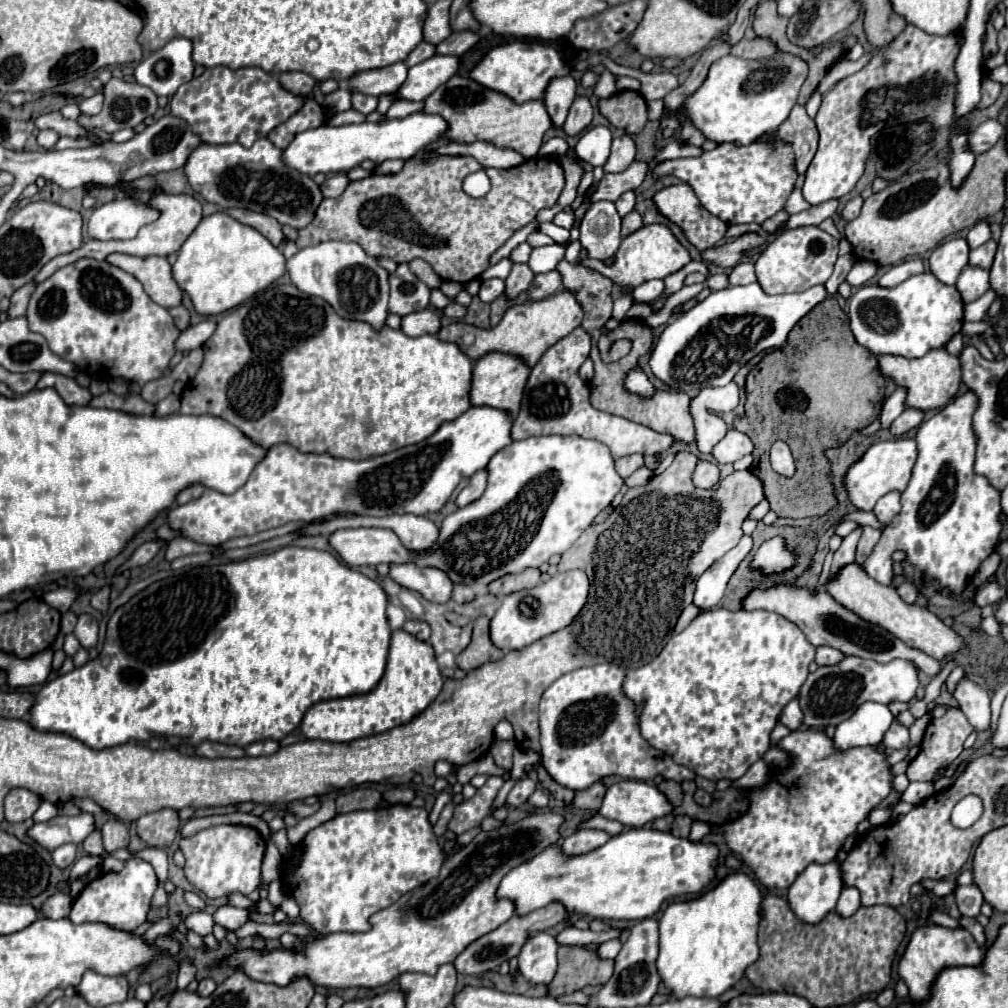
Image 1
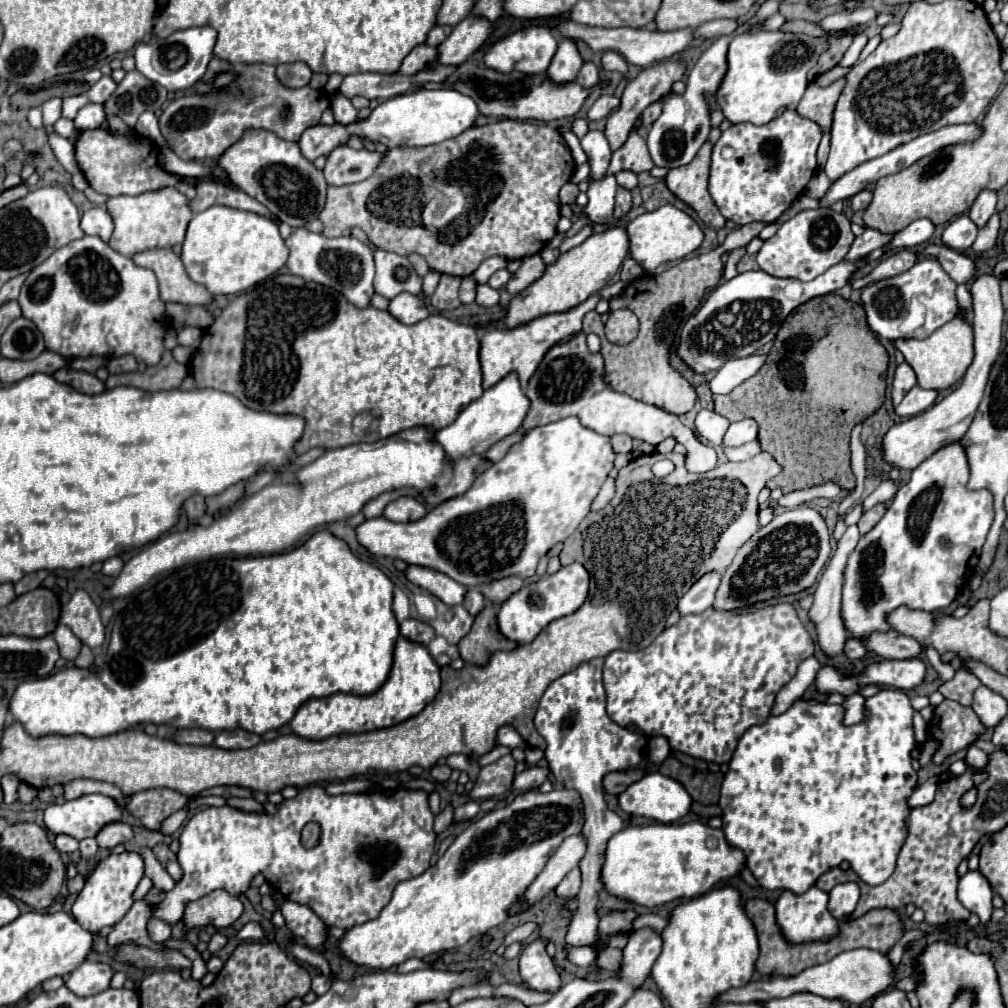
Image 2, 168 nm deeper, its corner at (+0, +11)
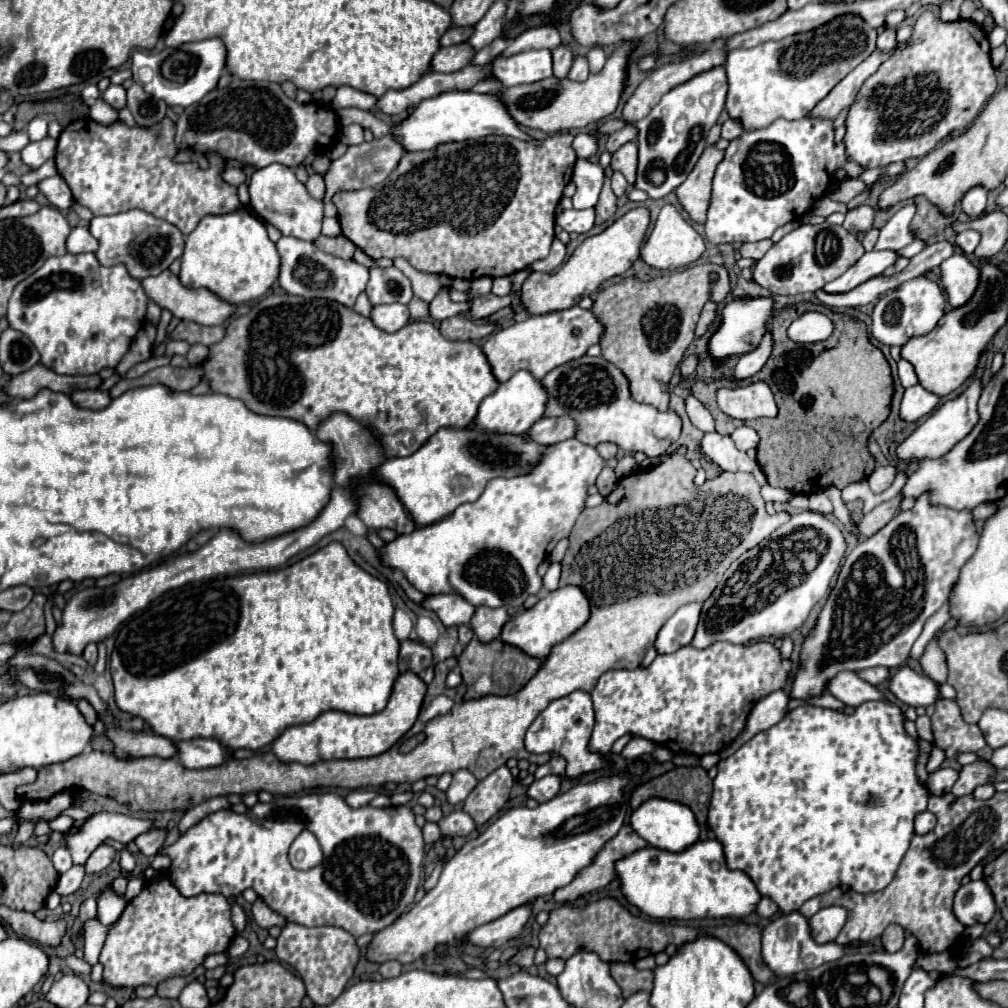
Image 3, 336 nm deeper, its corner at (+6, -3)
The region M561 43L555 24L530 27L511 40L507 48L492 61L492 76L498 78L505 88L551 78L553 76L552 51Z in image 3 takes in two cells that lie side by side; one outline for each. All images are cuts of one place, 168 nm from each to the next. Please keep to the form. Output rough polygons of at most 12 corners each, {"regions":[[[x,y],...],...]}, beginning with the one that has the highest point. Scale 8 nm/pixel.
{"regions":[[[554,25],[530,27],[498,57],[526,50],[554,50],[562,43]],[[531,49],[492,61],[505,88],[553,76],[552,50]]]}

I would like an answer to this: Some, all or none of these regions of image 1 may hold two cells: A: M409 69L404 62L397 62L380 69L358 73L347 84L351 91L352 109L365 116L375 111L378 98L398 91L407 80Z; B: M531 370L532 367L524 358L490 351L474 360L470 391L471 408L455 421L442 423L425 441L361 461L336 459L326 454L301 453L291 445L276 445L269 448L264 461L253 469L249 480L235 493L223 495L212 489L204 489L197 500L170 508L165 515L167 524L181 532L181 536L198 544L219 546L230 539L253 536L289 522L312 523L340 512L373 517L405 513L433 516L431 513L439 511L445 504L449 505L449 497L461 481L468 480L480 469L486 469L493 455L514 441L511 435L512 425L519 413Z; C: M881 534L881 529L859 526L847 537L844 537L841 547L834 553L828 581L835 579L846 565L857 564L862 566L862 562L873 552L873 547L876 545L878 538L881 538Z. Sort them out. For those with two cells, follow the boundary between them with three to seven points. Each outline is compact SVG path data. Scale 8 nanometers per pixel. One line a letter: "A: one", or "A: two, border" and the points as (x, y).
A: two, border (351, 92), (354, 89), (358, 89), (377, 98)
B: two, border (472, 406), (487, 404), (502, 408), (513, 418)
C: two, border (862, 527), (855, 549), (856, 563)

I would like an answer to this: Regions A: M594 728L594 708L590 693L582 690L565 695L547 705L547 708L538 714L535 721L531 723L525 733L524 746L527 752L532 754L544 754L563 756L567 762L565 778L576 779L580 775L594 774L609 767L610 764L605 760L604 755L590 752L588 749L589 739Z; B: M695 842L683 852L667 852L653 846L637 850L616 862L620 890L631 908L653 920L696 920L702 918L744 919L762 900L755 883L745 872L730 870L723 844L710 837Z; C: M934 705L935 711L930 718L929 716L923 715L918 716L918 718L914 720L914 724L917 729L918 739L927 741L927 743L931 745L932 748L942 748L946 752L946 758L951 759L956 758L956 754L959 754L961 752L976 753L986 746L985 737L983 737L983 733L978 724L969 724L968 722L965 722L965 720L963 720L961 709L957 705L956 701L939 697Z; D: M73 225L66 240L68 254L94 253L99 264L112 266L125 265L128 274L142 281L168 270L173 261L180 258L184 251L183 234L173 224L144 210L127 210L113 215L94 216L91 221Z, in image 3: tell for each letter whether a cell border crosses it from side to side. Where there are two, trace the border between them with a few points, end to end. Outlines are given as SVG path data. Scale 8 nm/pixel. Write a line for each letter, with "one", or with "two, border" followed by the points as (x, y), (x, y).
A: one
B: one
C: two, border (930, 718), (931, 732), (936, 746)
D: two, border (86, 223), (88, 230), (98, 243), (98, 247), (93, 252)

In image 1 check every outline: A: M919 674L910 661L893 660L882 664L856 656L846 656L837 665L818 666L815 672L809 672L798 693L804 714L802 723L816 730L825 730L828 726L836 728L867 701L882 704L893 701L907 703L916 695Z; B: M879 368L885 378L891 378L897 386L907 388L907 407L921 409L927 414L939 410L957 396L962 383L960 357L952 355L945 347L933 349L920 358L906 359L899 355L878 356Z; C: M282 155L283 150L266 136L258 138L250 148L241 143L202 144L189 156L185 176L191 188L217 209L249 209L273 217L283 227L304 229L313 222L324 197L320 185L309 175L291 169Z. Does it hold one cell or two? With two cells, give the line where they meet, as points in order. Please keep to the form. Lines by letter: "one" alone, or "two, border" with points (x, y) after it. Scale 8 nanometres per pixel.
A: one
B: one
C: one

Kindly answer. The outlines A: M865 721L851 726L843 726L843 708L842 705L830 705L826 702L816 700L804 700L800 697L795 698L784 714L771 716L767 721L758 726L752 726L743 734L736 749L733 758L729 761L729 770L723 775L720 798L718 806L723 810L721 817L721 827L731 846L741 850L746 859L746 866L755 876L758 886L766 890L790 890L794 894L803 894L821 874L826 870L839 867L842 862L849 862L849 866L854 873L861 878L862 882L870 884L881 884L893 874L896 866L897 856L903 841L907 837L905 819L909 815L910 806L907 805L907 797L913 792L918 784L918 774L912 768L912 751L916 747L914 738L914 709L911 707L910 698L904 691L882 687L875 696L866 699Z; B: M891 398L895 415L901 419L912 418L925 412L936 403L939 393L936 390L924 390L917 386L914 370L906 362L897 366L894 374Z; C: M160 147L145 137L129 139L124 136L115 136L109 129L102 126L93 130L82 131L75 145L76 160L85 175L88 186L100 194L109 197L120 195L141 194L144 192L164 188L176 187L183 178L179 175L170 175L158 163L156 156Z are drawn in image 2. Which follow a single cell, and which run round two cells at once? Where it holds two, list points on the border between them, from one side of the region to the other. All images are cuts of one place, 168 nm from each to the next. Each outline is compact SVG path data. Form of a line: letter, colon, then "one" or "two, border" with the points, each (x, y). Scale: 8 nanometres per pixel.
A: one
B: two, border (916, 386), (902, 398), (896, 407)
C: one

